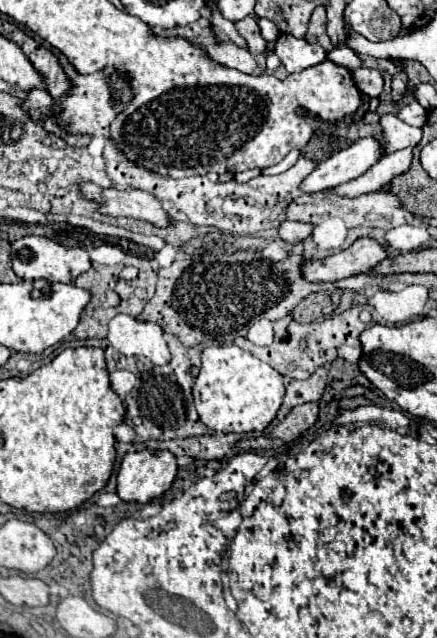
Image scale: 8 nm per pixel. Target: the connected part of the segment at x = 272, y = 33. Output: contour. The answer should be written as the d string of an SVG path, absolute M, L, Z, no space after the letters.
M259 19L259 27L261 27L261 31L263 31L263 37L267 39L267 41L275 41L277 37L279 37L279 29L277 29L277 25L275 23L271 23L269 19Z

